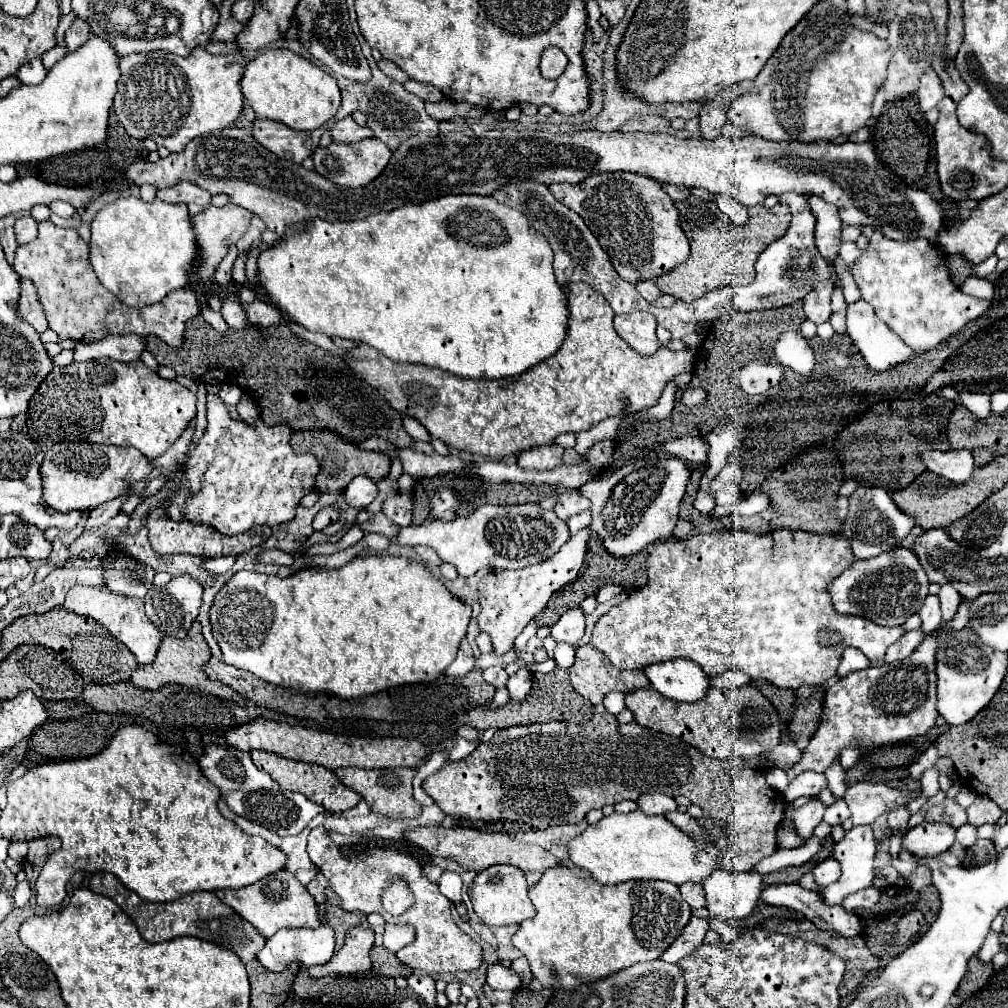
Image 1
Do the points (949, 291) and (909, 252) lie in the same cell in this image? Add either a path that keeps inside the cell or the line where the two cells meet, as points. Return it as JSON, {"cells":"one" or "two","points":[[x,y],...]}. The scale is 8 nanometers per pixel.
{"cells":"one","points":[[940,291]]}

